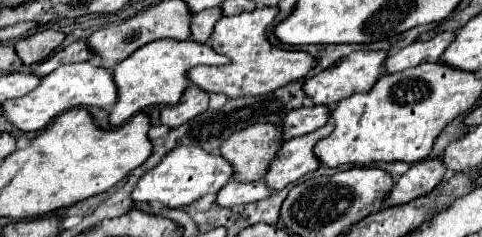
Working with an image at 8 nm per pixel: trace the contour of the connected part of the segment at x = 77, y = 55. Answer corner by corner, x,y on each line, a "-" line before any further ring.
77,41
77,43
67,45
65,49
55,51
53,55
49,55
45,61
41,61
39,65
35,65
35,67
31,69
31,73
37,75
37,77
45,77
45,75
49,75
51,71
55,71
55,69
61,67
61,65
91,61
93,57
95,57
95,55
89,51
87,43
85,43
85,41

